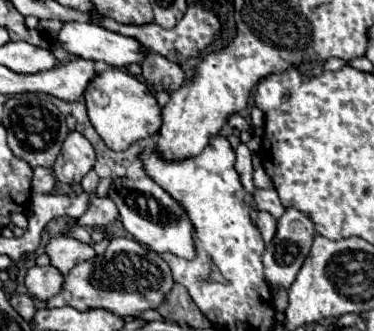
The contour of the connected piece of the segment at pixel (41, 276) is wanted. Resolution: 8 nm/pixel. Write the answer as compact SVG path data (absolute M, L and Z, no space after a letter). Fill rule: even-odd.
M34 265L26 273L26 287L34 299L48 301L56 293L60 293L62 285L64 285L64 275L52 265L44 265L44 267Z

